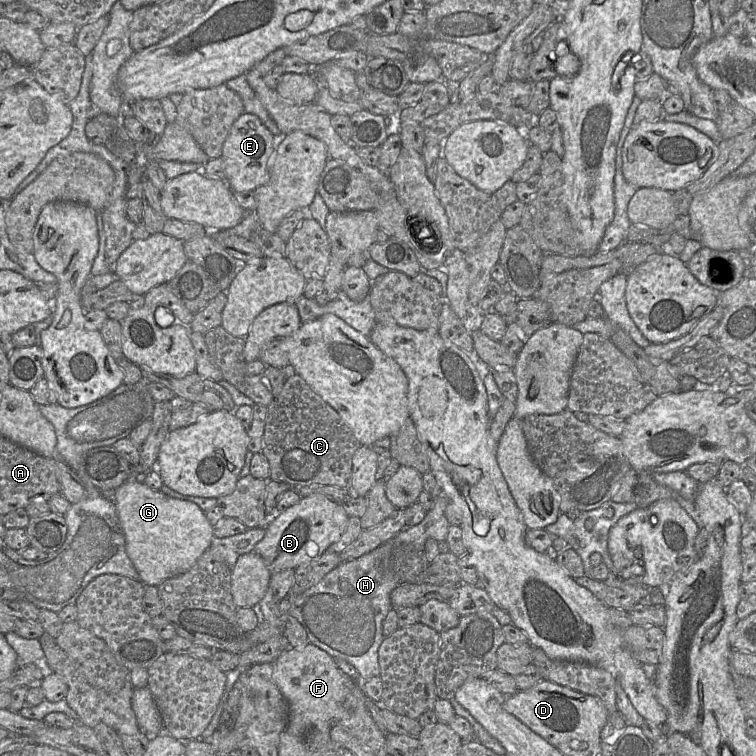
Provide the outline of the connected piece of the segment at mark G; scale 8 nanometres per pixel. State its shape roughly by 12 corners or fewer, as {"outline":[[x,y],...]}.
{"outline":[[125,482],[113,501],[144,585],[187,571],[213,539],[195,503]]}

